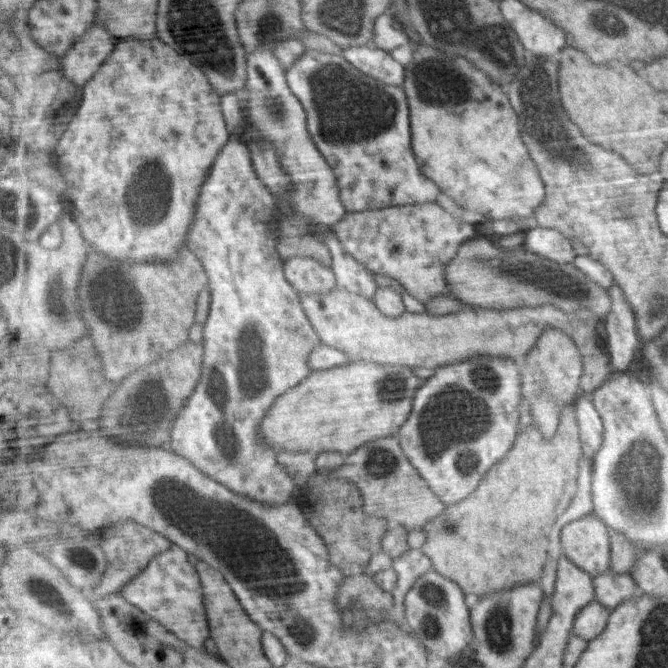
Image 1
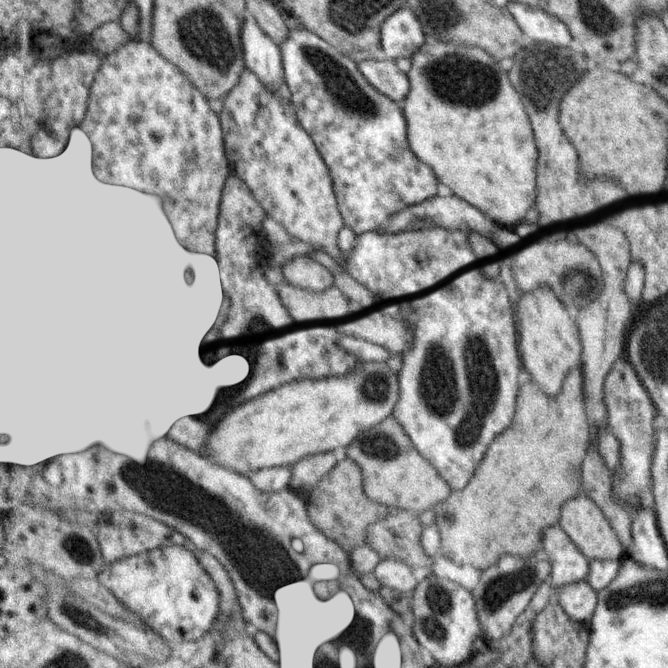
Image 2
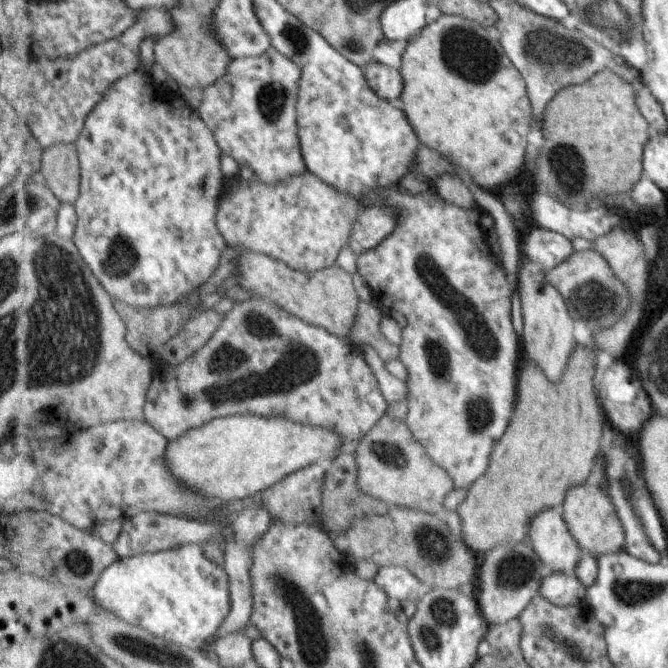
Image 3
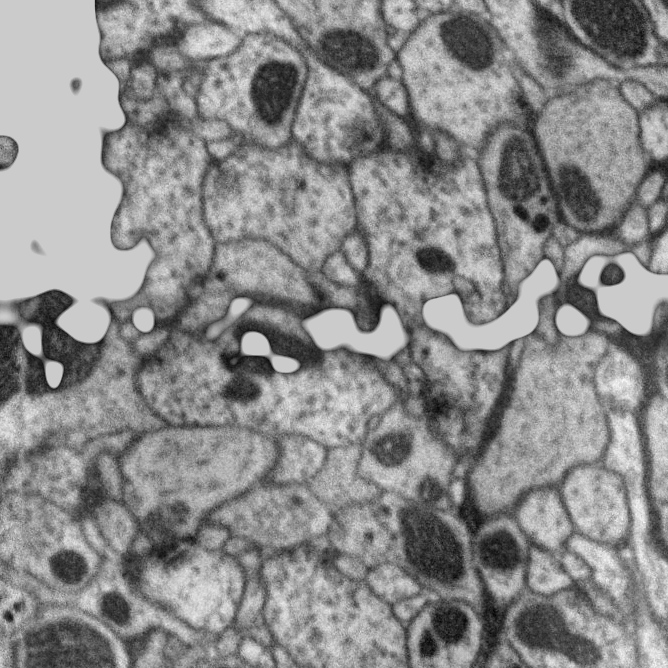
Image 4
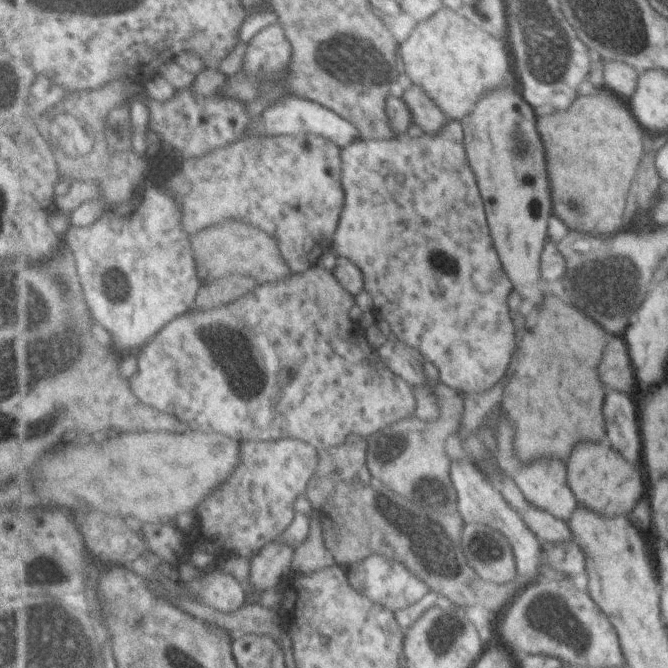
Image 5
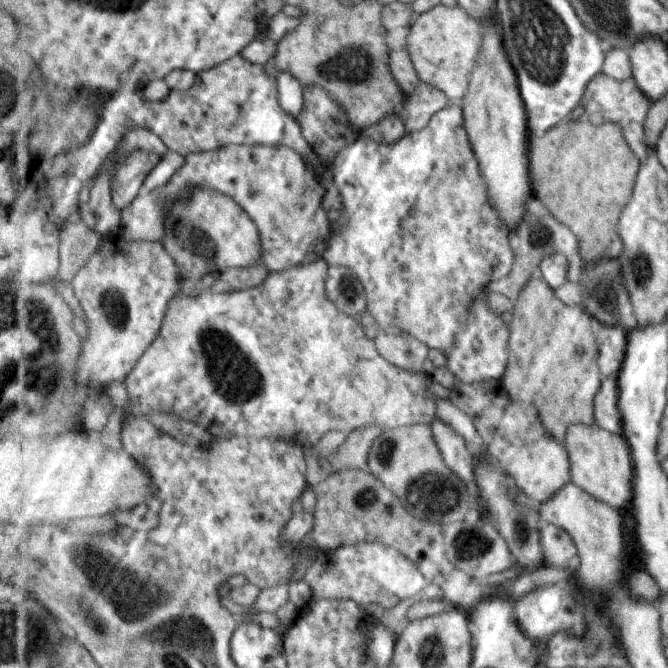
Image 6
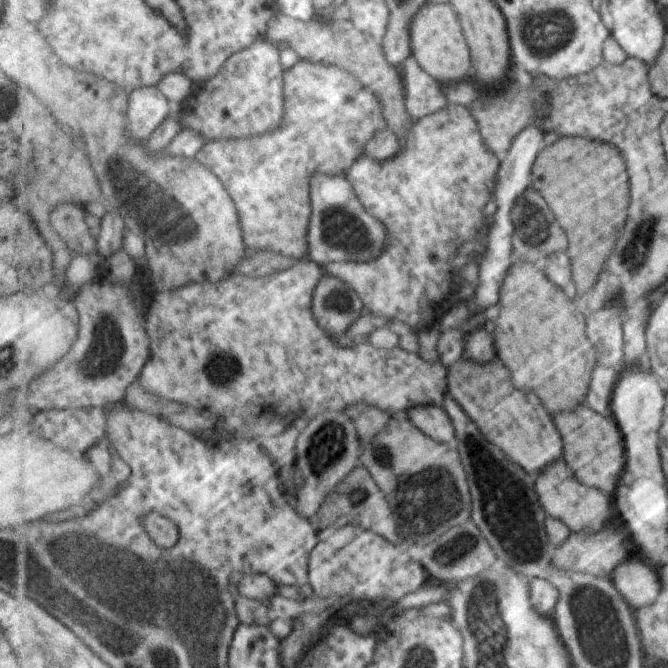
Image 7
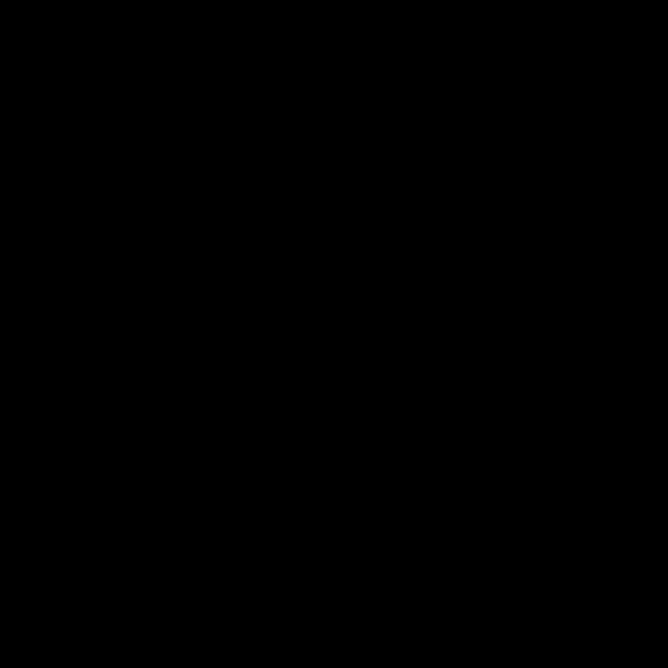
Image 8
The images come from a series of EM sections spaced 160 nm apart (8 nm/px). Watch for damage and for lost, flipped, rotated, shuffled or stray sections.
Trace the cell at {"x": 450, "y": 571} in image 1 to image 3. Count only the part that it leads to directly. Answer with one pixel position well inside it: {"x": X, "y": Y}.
{"x": 557, "y": 434}

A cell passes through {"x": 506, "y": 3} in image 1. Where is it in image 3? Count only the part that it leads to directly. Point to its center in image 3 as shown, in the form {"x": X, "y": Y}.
{"x": 544, "y": 3}

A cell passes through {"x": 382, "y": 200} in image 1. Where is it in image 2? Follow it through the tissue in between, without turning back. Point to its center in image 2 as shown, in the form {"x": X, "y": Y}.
{"x": 364, "y": 136}

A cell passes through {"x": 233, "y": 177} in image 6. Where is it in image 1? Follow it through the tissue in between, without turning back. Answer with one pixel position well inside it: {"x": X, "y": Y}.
{"x": 309, "y": 276}

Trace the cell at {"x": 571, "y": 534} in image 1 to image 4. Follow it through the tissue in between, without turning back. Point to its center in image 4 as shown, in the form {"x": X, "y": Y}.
{"x": 597, "y": 498}

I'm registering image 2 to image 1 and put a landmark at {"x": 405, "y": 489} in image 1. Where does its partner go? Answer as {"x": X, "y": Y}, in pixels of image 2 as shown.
{"x": 402, "y": 479}

